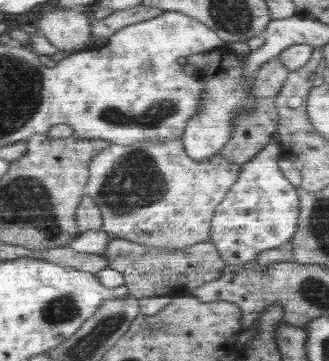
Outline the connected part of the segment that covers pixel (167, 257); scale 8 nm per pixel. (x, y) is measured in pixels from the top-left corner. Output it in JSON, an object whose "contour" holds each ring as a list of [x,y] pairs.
{"contour":[[[116,237],[109,240],[101,255],[106,257],[107,266],[123,275],[124,285],[129,290],[129,294],[137,299],[190,295],[192,289],[206,282],[218,280],[226,266],[220,253],[209,240],[176,250],[148,248],[142,243]]]}

